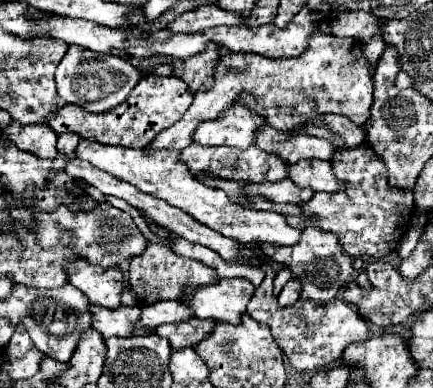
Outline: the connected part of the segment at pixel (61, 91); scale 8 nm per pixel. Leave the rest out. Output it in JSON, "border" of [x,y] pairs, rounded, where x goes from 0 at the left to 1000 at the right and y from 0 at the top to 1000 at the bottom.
{"border":[[[162,116],[148,152],[129,178],[129,224],[134,245],[152,265],[189,271],[208,291],[240,291],[277,271],[314,214],[328,204],[328,188],[296,157],[268,142],[245,137],[212,137],[208,126],[185,126],[180,116]]]}

